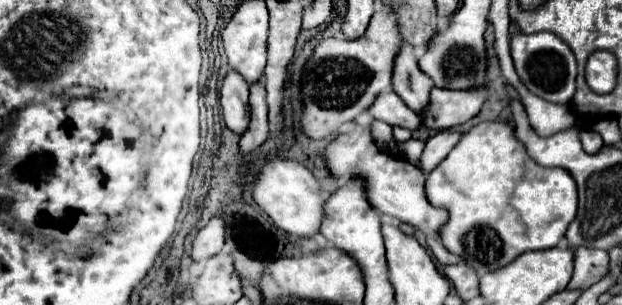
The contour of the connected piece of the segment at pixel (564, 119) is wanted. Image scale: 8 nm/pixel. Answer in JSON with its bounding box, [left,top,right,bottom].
[506,73,576,135]

